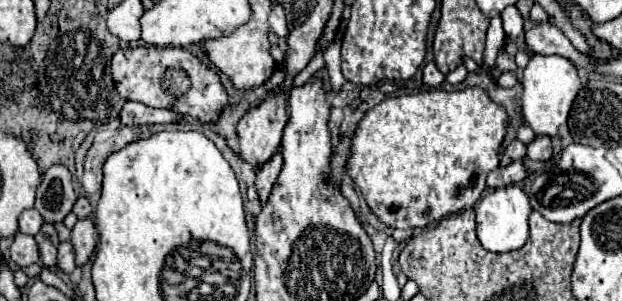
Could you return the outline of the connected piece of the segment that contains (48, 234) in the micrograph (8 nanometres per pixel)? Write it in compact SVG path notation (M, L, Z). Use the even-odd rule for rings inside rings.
M44 223L44 227L36 233L36 243L40 247L40 257L46 267L56 267L56 249L58 249L58 235L54 225Z

